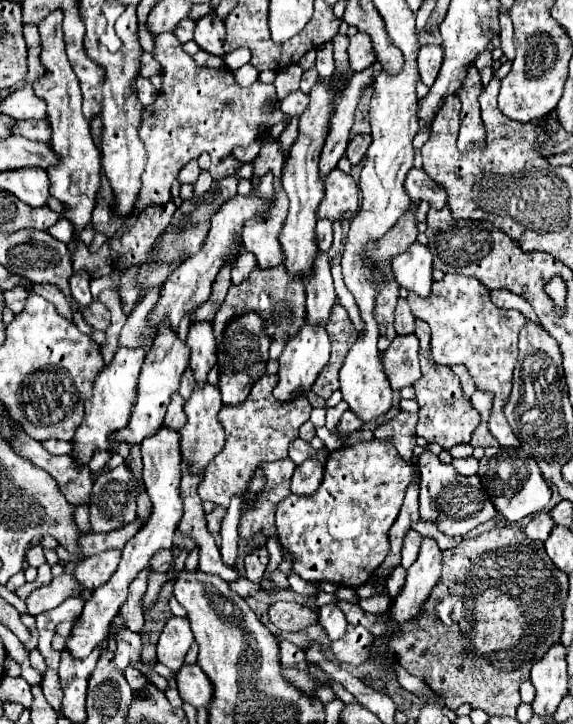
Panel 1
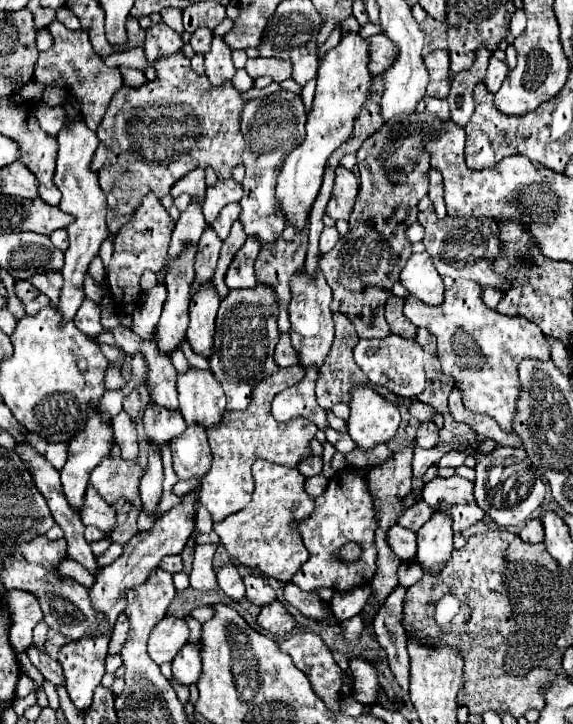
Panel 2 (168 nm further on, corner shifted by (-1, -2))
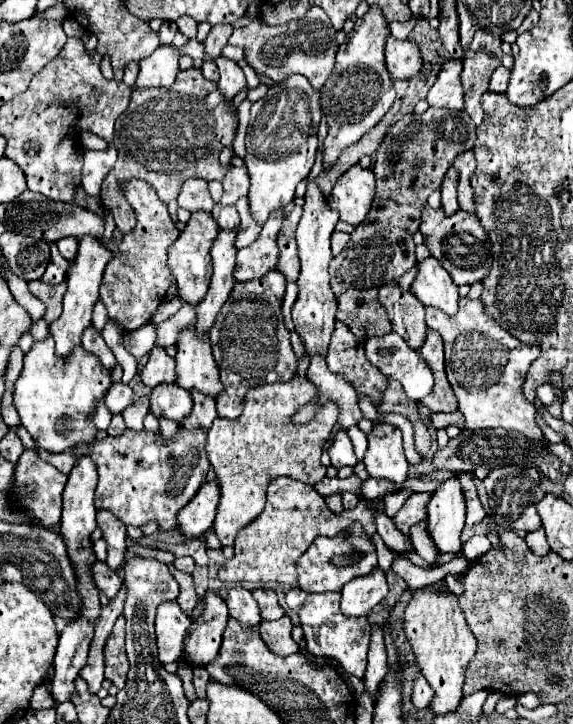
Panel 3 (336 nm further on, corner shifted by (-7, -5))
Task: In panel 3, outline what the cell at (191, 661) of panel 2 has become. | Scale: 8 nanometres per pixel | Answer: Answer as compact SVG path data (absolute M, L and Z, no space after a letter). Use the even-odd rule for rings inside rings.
M207 590L203 602L203 612L193 620L185 638L185 654L191 666L205 666L217 656L229 620L227 604L217 592Z

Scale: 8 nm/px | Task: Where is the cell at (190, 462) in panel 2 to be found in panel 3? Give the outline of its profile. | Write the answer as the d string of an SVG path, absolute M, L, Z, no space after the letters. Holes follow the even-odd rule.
M193 392L193 410L189 412L189 416L185 418L183 426L185 428L205 428L209 430L209 426L213 424L213 420L217 418L217 410L215 410L215 398L205 396L201 392Z

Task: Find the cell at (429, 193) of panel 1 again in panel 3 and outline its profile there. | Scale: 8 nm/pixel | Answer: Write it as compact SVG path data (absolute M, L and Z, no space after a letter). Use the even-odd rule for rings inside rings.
M449 168L449 172L443 178L443 184L441 184L443 208L445 208L447 214L455 214L459 210L459 204L457 204L457 182L459 182L459 172L455 168Z

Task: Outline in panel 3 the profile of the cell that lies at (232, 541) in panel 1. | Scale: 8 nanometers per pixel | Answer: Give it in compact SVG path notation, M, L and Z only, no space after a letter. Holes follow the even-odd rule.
M241 586L231 588L227 596L227 606L229 606L229 614L241 624L241 628L253 628L261 624L257 602L247 588Z

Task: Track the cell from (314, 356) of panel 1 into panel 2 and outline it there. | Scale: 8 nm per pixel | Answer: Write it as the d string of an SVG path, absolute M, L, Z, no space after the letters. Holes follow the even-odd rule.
M301 271L301 275L293 277L291 281L291 303L289 303L289 321L291 321L291 345L299 355L301 367L321 367L331 343L333 343L333 319L331 319L331 289L325 283L321 271L315 281L307 281L307 273Z

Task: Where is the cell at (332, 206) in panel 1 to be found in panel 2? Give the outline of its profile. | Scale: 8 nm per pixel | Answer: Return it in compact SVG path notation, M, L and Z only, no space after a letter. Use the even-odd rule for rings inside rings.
M339 165L333 195L331 195L329 203L327 203L327 215L331 219L335 219L335 221L339 221L339 219L347 221L351 211L353 211L357 191L359 191L359 183L357 183L355 175Z

